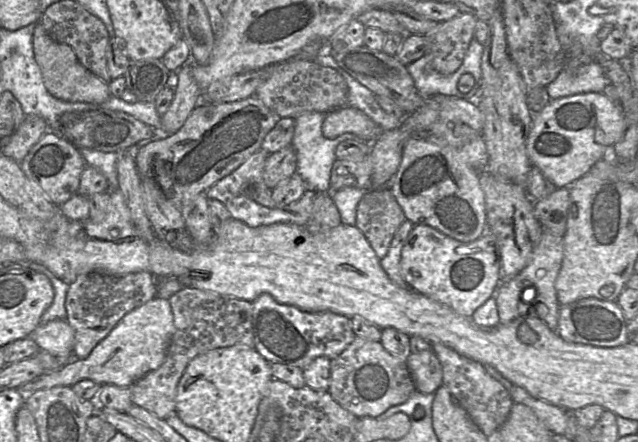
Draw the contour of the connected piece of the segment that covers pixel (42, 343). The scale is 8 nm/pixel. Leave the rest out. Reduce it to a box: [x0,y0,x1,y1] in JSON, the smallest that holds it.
[28,320,74,358]

